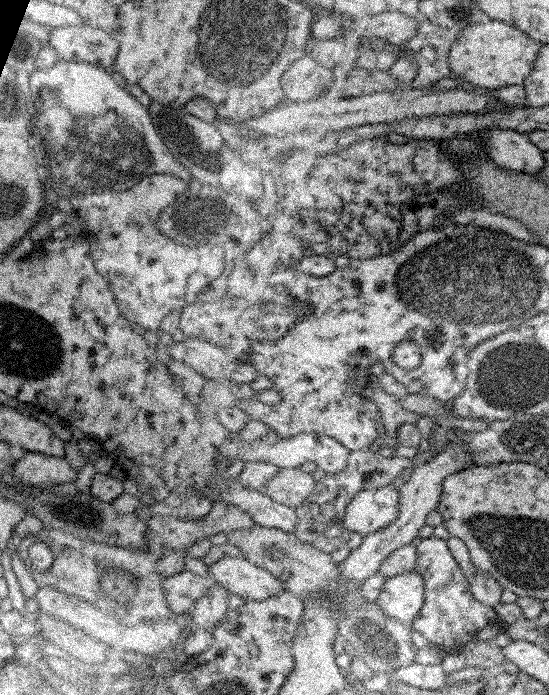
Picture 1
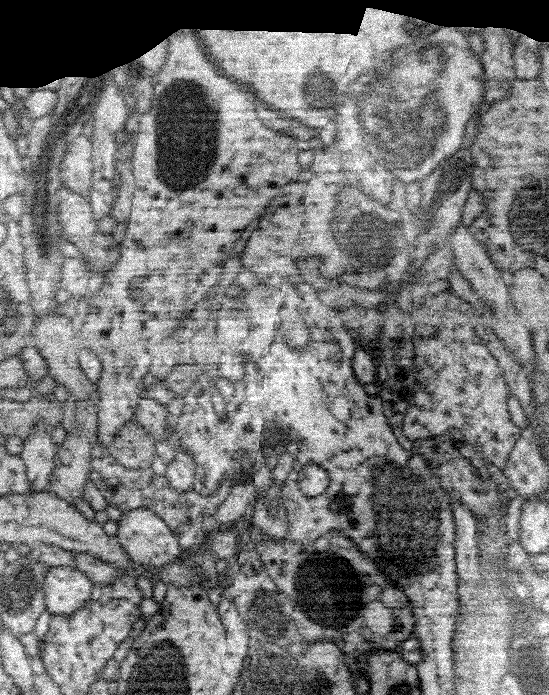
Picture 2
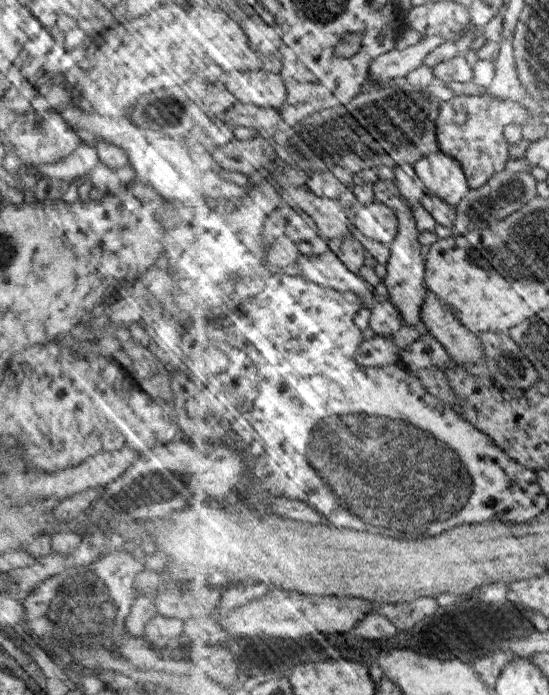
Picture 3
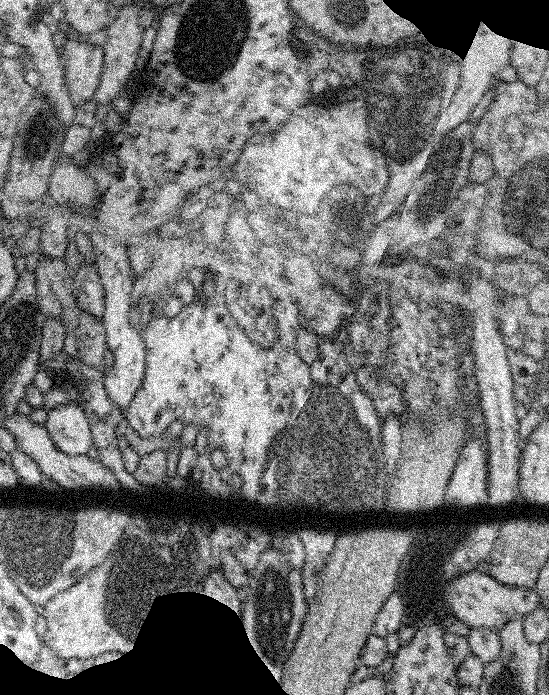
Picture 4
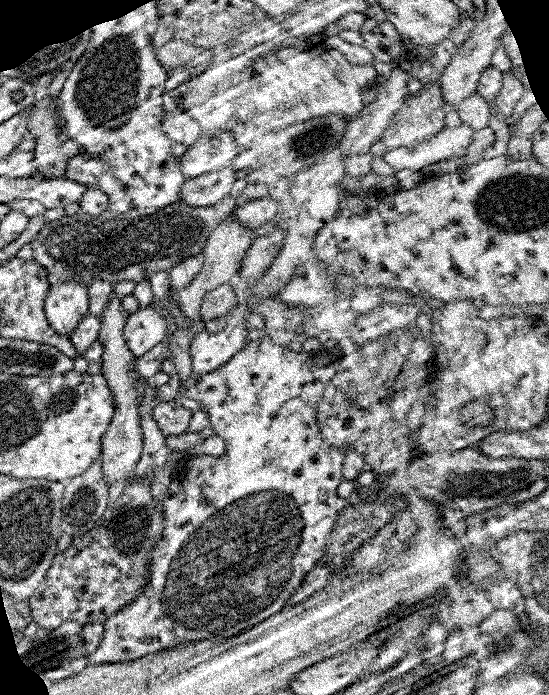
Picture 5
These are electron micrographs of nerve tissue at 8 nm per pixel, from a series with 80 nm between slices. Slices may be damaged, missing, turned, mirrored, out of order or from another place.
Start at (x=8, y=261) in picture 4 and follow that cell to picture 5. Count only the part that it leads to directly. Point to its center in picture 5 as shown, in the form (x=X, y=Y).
(x=203, y=191)

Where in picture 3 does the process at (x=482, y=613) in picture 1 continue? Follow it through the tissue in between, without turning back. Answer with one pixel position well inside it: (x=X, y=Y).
(x=470, y=128)

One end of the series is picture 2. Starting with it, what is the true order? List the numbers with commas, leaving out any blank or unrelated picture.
2, 1, 4, 5, 3

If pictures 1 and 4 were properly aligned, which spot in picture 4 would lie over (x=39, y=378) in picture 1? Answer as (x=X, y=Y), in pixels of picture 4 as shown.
(x=174, y=66)

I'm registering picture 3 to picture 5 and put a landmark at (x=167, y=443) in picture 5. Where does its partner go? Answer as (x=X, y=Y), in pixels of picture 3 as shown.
(x=403, y=333)

